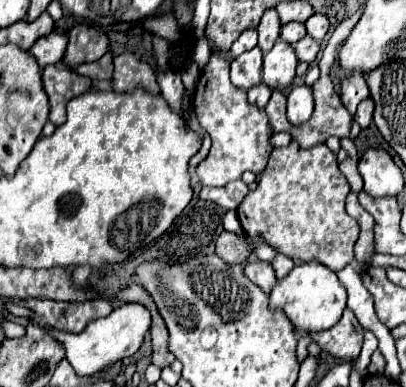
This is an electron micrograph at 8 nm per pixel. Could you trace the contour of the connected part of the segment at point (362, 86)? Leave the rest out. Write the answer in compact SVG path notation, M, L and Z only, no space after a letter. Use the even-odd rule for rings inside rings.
M353 74L347 80L343 80L341 100L343 100L343 104L347 106L347 110L351 114L355 114L357 104L363 102L363 98L369 98L369 96L371 96L369 86L367 86L367 82L365 82L365 78L361 74Z

